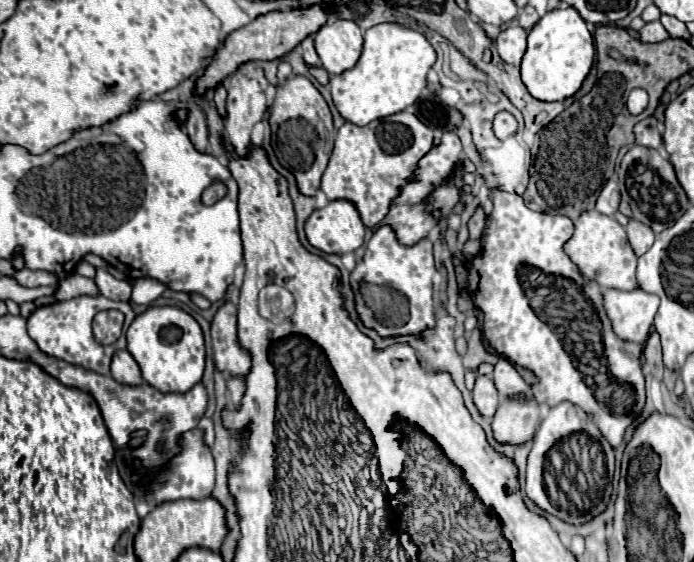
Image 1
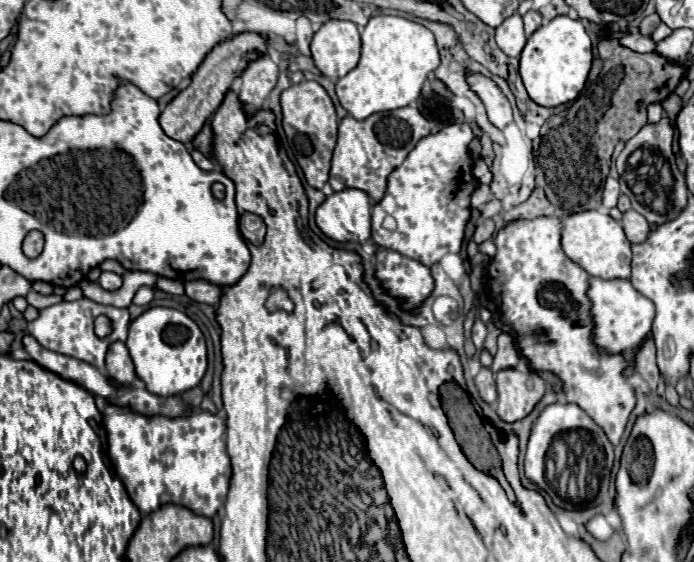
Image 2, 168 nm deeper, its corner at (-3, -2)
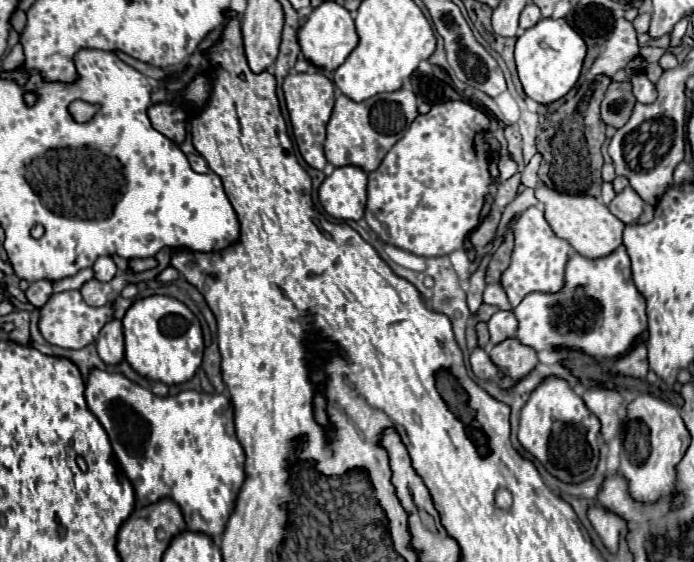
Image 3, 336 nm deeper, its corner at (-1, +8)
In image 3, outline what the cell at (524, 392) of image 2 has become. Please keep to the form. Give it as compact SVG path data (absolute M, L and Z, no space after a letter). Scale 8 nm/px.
M514 336L510 340L502 340L502 344L494 344L490 358L498 368L506 370L506 376L502 378L504 388L510 388L516 380L530 374L530 370L534 370L534 366L538 364L536 352L532 348L526 348Z

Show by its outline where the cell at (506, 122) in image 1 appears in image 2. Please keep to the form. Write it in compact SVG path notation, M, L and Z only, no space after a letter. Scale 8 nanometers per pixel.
M470 74L468 84L482 98L490 122L498 130L504 130L504 126L512 122L512 108L510 108L510 102L502 96L500 88L490 78L484 78L480 74Z

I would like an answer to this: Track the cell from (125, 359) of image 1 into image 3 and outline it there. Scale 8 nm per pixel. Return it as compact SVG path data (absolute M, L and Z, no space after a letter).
M110 320L104 324L98 340L96 340L98 356L106 364L118 364L124 360L124 336L122 336L122 322Z

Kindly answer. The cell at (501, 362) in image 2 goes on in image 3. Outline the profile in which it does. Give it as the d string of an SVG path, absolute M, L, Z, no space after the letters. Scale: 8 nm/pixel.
M498 310L490 320L488 320L488 330L490 330L490 342L498 344L508 336L514 336L518 330L518 322L514 312Z

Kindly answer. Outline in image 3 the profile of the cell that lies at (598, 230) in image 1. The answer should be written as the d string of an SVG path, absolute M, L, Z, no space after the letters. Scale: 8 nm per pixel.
M544 182L538 184L534 190L534 196L544 204L544 218L554 230L556 236L564 238L570 242L570 246L580 252L586 258L602 258L614 252L622 244L622 232L626 224L618 220L606 204L598 202L592 196L570 196L570 194L560 194L552 188L548 188Z

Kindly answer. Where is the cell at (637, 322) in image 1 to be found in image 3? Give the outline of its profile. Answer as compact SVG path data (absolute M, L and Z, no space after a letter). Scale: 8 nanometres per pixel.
M618 246L610 256L594 260L572 252L566 262L566 284L562 292L530 292L514 308L514 314L518 318L516 338L536 352L580 350L588 356L616 358L626 354L646 330L644 298L632 282L630 258L624 246Z

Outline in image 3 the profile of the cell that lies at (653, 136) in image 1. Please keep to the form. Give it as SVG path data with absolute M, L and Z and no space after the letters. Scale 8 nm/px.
M636 74L632 80L634 80L632 82L634 84L634 96L636 96L638 102L650 104L650 102L656 100L656 96L658 96L656 86L646 78L646 74Z

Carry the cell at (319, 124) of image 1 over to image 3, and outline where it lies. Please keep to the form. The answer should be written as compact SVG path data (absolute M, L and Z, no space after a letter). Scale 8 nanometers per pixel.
M292 72L286 76L284 84L284 98L292 122L294 140L298 144L298 150L302 158L316 170L324 170L326 158L324 158L324 140L326 140L326 124L330 120L332 108L334 108L334 84L330 78L326 78L322 72L316 74L298 74Z

